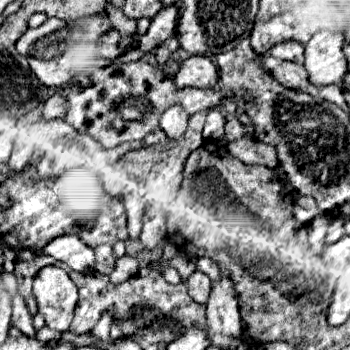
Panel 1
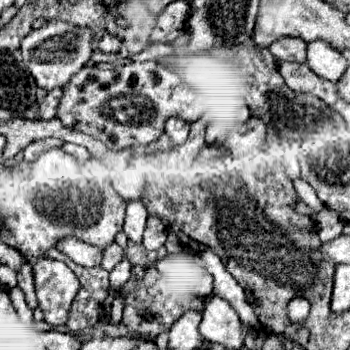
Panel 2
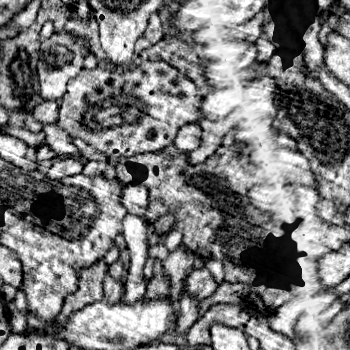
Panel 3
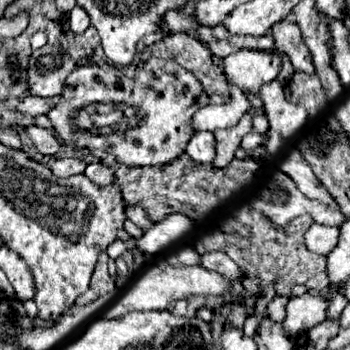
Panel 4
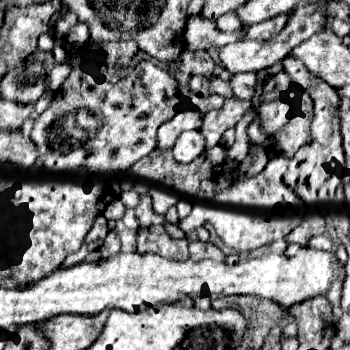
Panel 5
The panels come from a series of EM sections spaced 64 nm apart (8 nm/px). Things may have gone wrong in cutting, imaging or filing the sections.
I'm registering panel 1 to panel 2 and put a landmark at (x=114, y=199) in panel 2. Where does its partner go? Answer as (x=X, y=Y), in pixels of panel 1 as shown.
(x=116, y=202)

